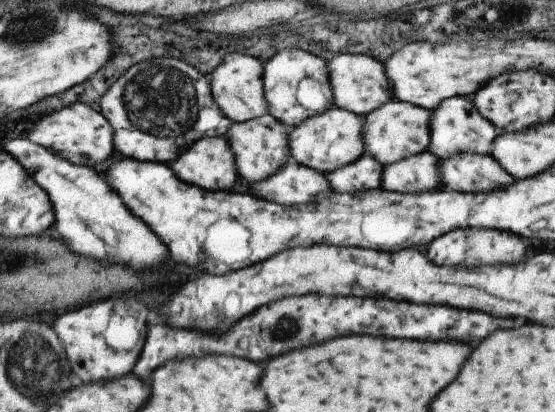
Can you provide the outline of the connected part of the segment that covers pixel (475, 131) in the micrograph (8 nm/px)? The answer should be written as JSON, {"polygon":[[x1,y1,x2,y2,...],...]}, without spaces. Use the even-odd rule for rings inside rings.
{"polygon":[[465,96,452,97,441,102,433,111,429,126,431,144,428,148,439,158,451,157,458,153,490,155,493,142,500,134,487,118,481,115,476,105]]}

